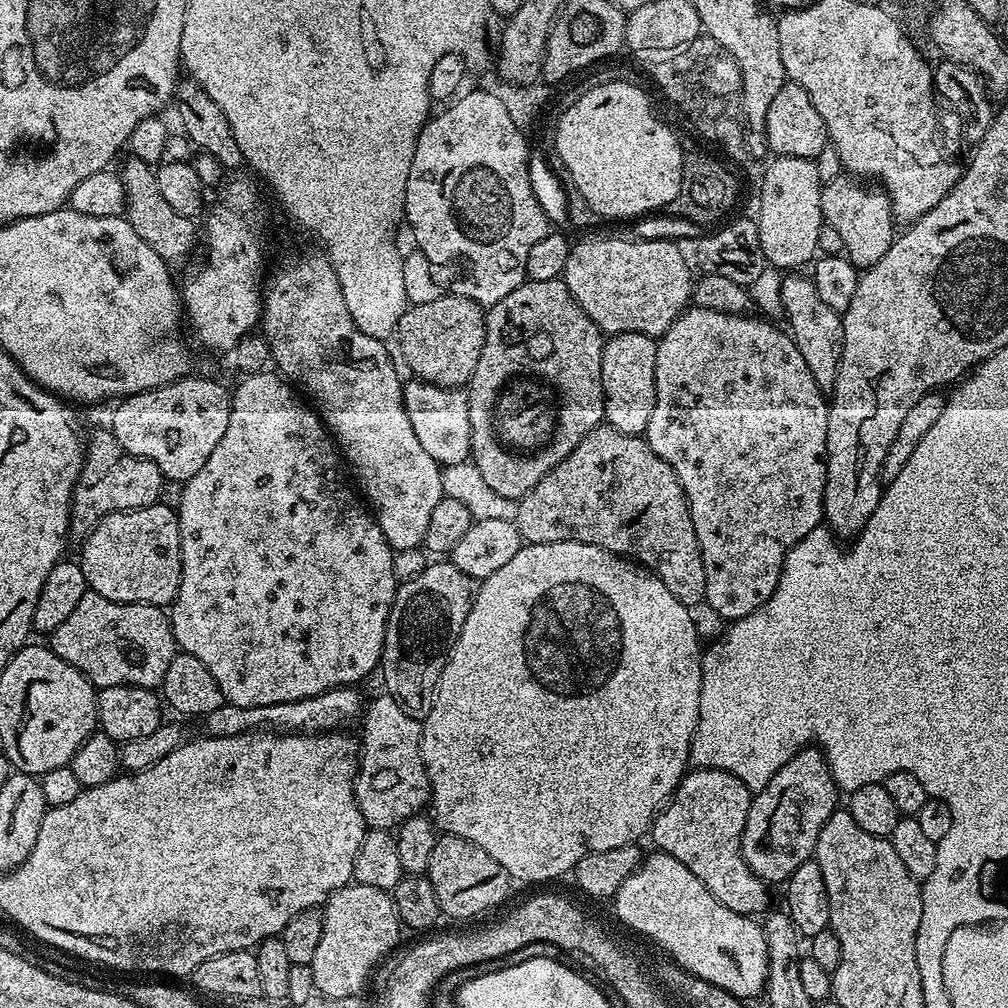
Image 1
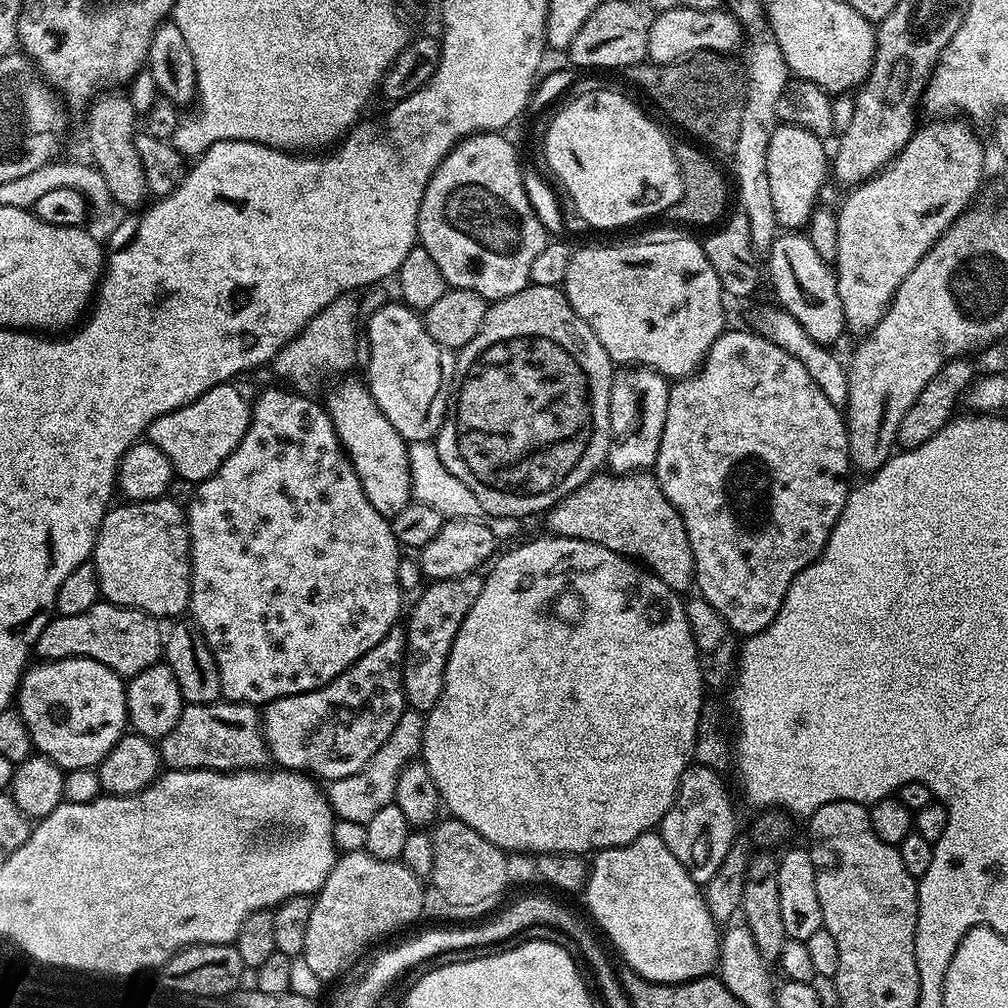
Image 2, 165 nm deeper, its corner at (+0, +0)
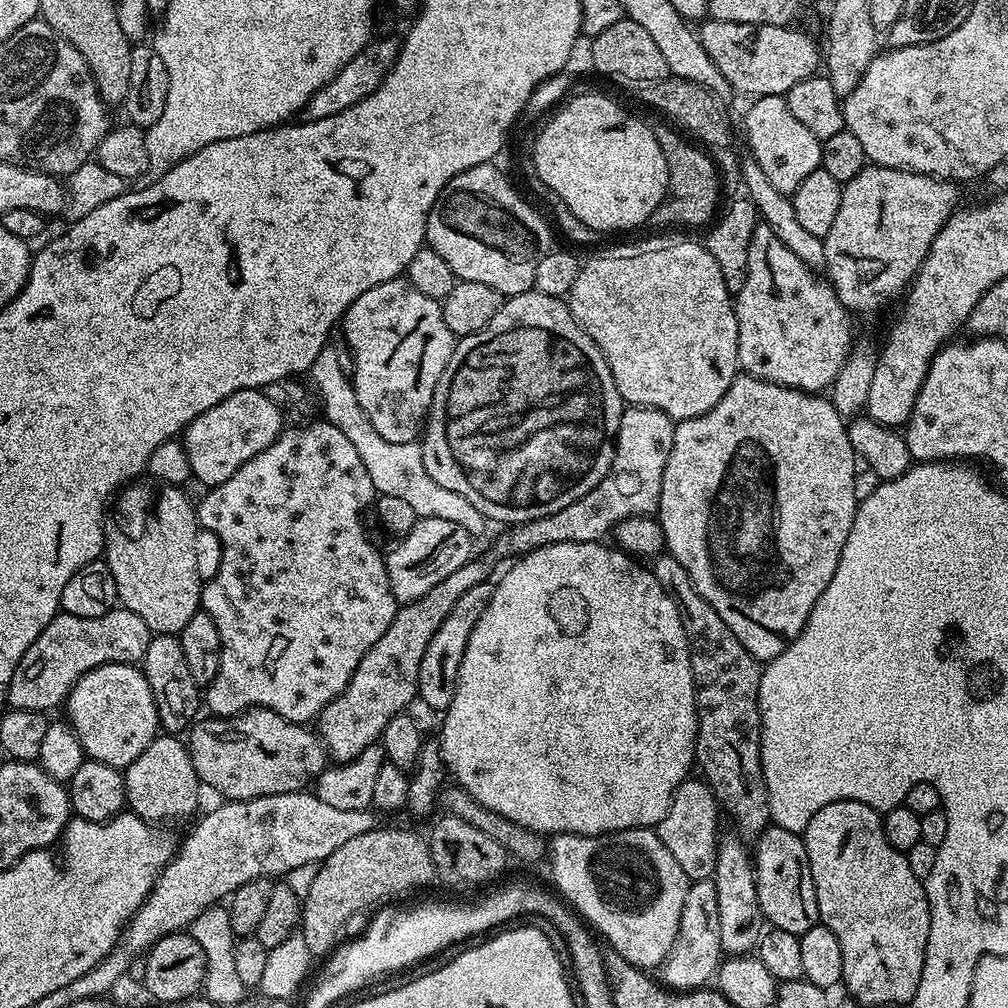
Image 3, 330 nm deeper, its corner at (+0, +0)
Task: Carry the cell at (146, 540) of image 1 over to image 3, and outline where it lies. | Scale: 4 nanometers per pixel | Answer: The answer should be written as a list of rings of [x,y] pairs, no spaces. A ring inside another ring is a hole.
[[[159,482],[140,483],[129,483],[115,497],[116,505],[114,500],[106,520],[103,555],[110,566],[110,574],[114,574],[122,607],[138,614],[138,618],[142,618],[154,634],[179,634],[186,622],[190,622],[190,618],[194,618],[194,614],[202,608],[200,560],[196,557],[196,508],[184,497],[183,487]]]

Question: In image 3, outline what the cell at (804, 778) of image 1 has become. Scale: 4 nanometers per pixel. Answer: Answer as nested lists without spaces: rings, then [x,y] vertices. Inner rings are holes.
[[[712,879],[691,881],[686,902],[682,906],[682,918],[676,941],[662,965],[663,983],[678,992],[690,992],[693,988],[705,987],[715,977],[716,969],[721,963],[722,949],[718,930],[716,887]]]

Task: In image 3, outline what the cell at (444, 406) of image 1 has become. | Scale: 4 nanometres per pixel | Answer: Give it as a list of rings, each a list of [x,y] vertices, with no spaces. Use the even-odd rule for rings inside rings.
[[[397,278],[390,282],[382,282],[382,286],[374,286],[370,290],[366,290],[366,294],[358,294],[356,301],[352,303],[351,306],[348,307],[348,311],[344,313],[342,321],[342,329],[343,328],[344,340],[352,347],[352,352],[356,355],[356,361],[350,364],[352,385],[358,394],[358,406],[362,406],[366,418],[370,418],[370,426],[374,426],[374,430],[378,430],[378,434],[382,434],[382,438],[386,438],[386,442],[410,444],[419,441],[426,427],[428,410],[432,407],[434,390],[438,386],[438,382],[450,362],[454,347],[454,337],[452,331],[450,331],[444,321],[444,309],[441,301],[435,300],[434,298],[426,298],[426,294],[421,294],[418,290],[414,290],[414,286],[406,278]]]

